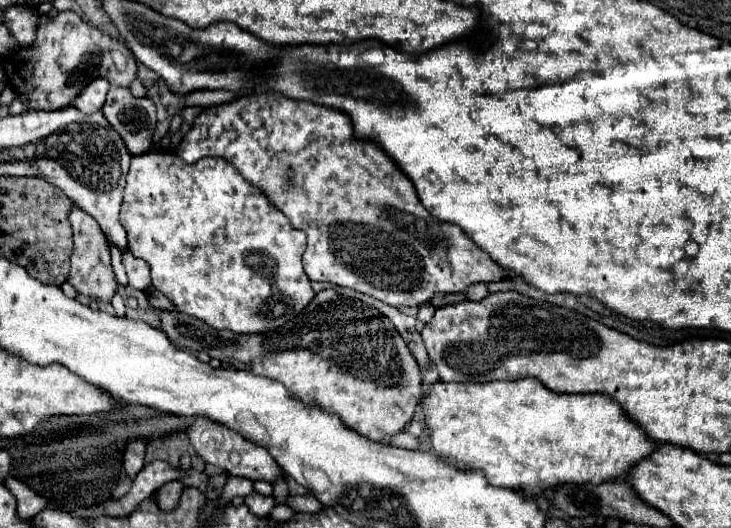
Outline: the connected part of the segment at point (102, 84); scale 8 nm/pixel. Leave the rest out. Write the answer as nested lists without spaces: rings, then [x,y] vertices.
[[[93,81],[93,85],[89,85],[89,89],[85,89],[85,93],[81,93],[81,97],[77,97],[75,107],[81,113],[95,113],[103,107],[107,91],[109,91],[107,81]]]

